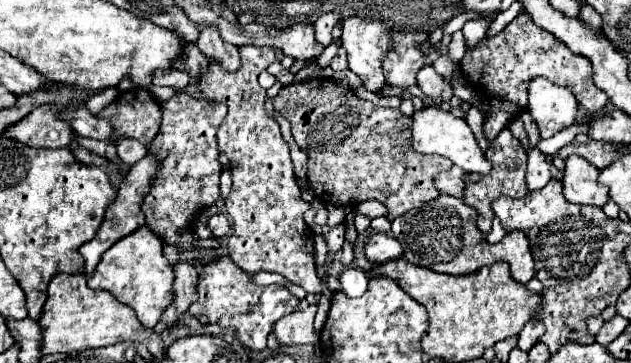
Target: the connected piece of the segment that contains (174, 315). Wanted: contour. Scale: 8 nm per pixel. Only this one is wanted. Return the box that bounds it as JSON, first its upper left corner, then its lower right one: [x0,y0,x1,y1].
[161,260,197,326]

